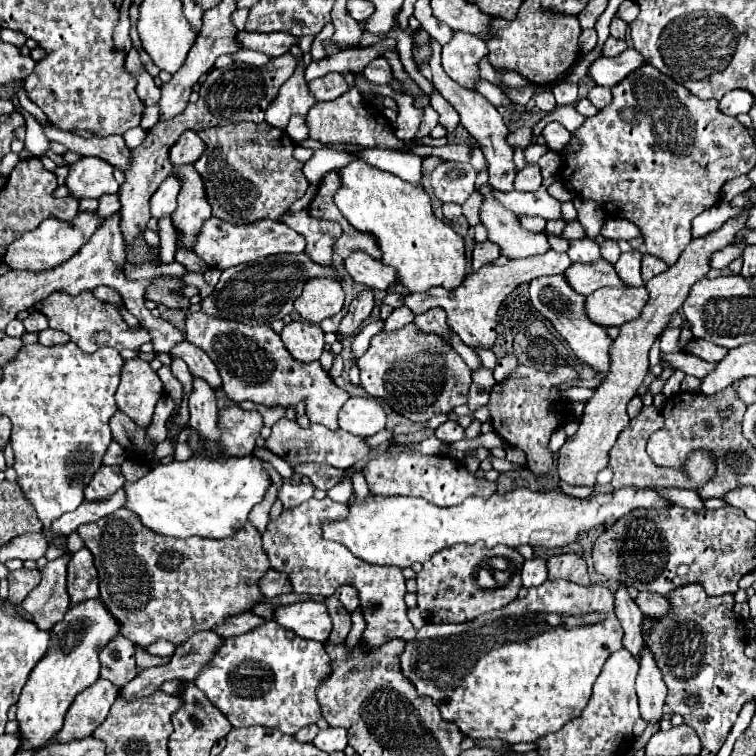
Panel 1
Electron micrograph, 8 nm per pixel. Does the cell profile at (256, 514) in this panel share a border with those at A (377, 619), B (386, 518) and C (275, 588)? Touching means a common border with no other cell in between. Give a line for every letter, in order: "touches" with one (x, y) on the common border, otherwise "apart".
A: touches (266, 526)
B: apart
C: apart

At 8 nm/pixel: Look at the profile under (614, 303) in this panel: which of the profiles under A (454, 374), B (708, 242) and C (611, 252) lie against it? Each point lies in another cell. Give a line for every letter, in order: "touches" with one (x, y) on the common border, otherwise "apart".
A: apart
B: touches (641, 309)
C: apart

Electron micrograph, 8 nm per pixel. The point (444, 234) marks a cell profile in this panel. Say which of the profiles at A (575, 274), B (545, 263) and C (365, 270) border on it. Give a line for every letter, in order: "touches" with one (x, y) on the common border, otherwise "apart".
A: apart
B: touches (441, 287)
C: touches (392, 267)

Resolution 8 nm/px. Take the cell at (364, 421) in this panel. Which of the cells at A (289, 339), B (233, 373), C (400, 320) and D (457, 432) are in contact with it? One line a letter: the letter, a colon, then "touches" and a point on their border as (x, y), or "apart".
A: apart
B: touches (338, 412)
C: apart
D: apart

